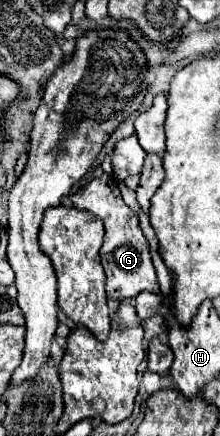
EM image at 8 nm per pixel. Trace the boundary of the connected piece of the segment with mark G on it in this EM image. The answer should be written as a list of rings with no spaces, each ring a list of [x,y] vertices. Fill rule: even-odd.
[[[113,175],[95,177],[89,185],[81,187],[75,195],[71,195],[73,207],[81,211],[89,211],[101,217],[105,225],[105,241],[101,247],[101,263],[107,275],[107,297],[109,299],[129,299],[137,297],[141,291],[159,293],[159,281],[155,275],[155,267],[151,261],[149,241],[145,239],[137,215],[123,203],[117,179]]]

